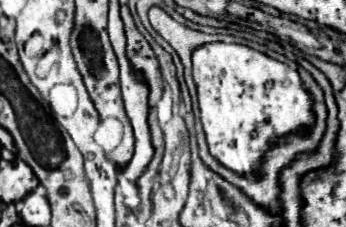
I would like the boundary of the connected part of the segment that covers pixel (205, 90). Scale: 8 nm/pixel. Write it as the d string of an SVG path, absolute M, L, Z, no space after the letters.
M208 43L200 45L192 53L192 77L198 89L200 119L206 133L210 155L226 169L242 177L260 177L264 155L278 145L286 135L310 133L316 123L316 113L312 109L314 99L304 87L296 69L280 63L256 49L236 43Z

